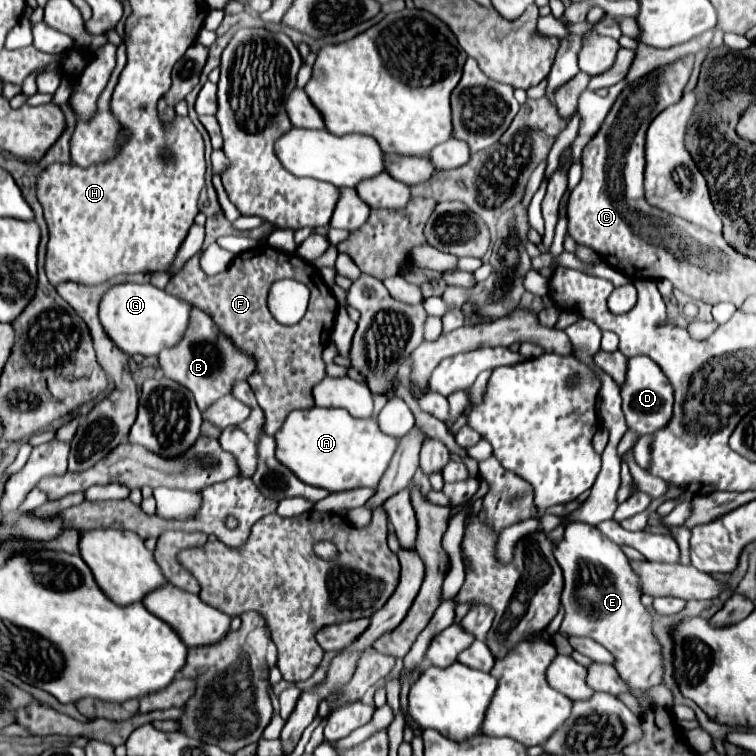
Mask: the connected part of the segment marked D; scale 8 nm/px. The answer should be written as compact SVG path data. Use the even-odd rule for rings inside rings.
M632 357L628 359L628 373L626 383L622 385L622 411L626 415L628 429L638 431L640 435L656 433L658 427L666 427L672 419L672 403L674 393L668 377L650 357Z

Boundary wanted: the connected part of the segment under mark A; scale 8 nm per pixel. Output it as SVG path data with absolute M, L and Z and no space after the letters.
M324 407L292 411L274 439L276 459L280 459L284 467L292 469L300 481L328 491L346 491L356 487L376 489L398 447L398 439L382 433L374 419L356 419L344 409Z

